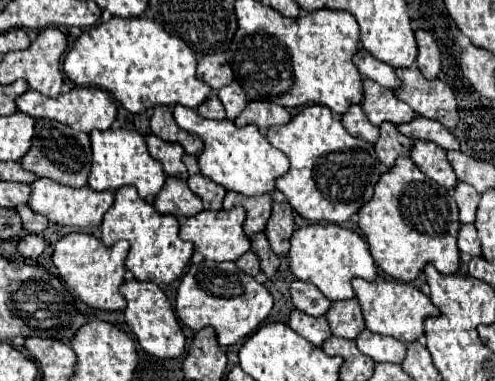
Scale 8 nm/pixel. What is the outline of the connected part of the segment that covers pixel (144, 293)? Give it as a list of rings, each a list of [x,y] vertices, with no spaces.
[[[130,281],[130,283],[122,283],[120,287],[122,295],[128,301],[128,307],[124,311],[126,315],[126,323],[132,329],[132,333],[136,335],[140,347],[156,357],[180,357],[186,349],[186,337],[182,333],[182,327],[174,315],[174,309],[166,297],[166,293],[154,285],[154,283],[142,283],[142,281]]]

